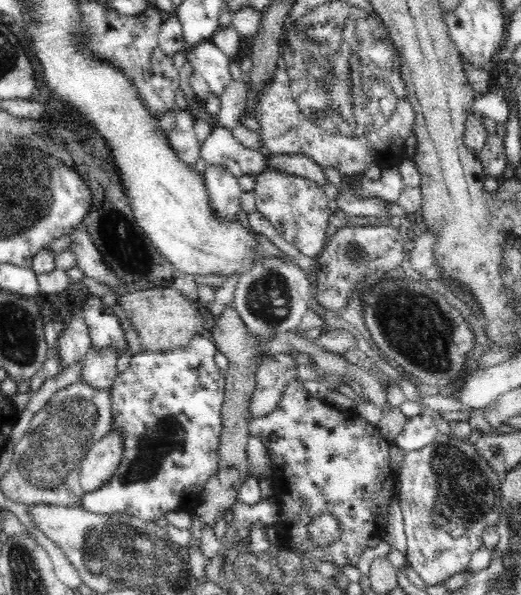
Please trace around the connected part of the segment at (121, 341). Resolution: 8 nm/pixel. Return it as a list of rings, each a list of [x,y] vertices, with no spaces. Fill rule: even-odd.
[[[88,297],[79,306],[79,314],[83,311],[83,319],[87,324],[92,345],[96,349],[114,349],[118,353],[118,358],[126,351],[130,351],[118,317],[102,299]]]

